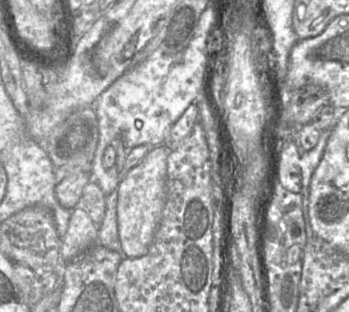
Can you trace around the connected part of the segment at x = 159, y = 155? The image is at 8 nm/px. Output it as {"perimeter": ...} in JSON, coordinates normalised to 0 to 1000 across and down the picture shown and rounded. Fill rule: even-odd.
{"perimeter":[[[461,462],[427,478],[398,526],[372,542],[335,596],[335,731],[358,827],[421,814],[438,776],[476,647],[476,558],[484,481]]]}

